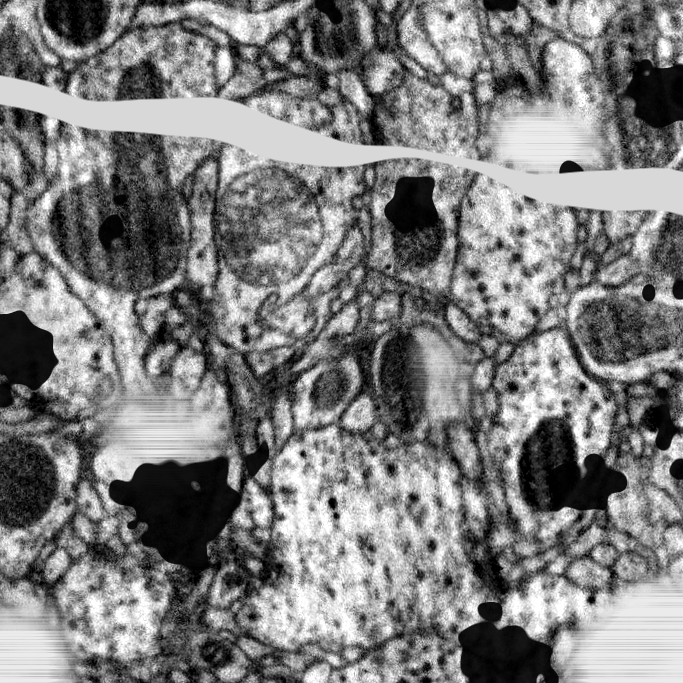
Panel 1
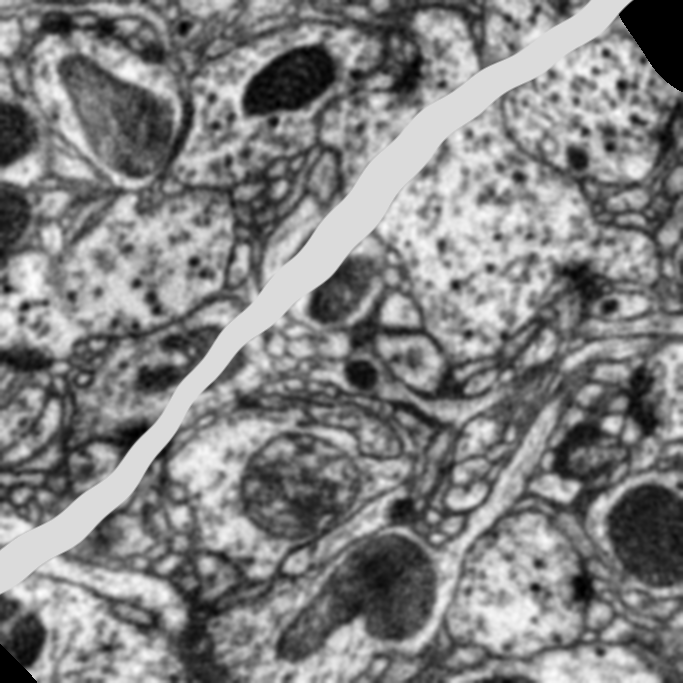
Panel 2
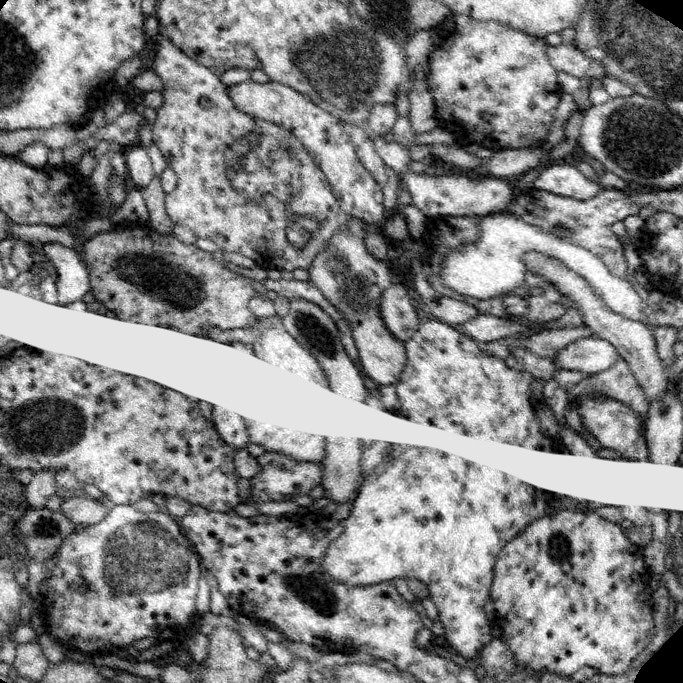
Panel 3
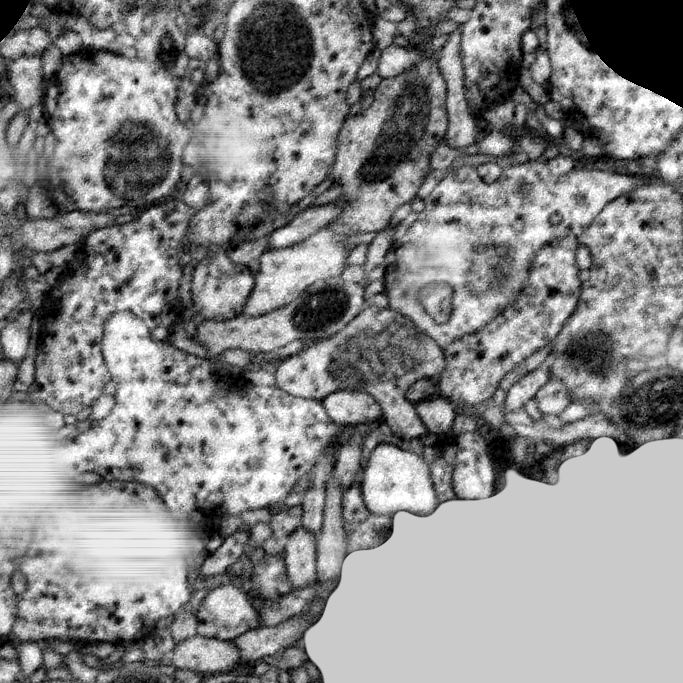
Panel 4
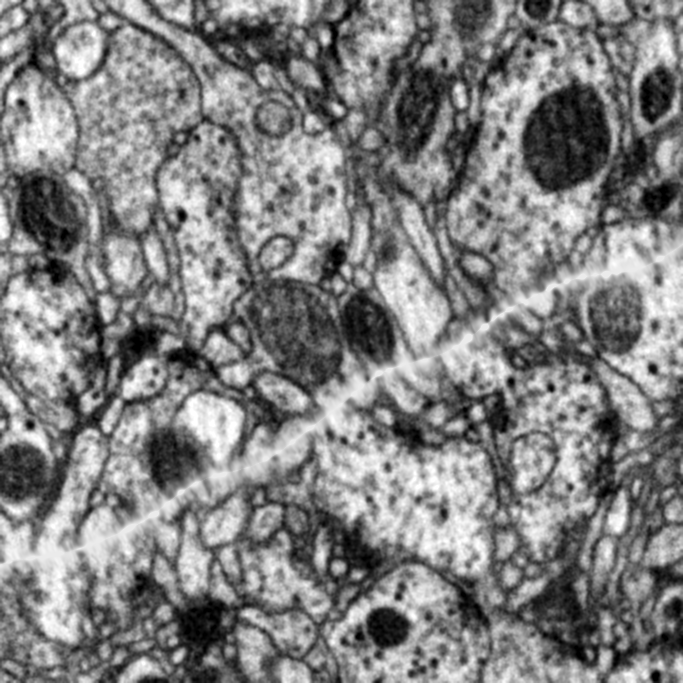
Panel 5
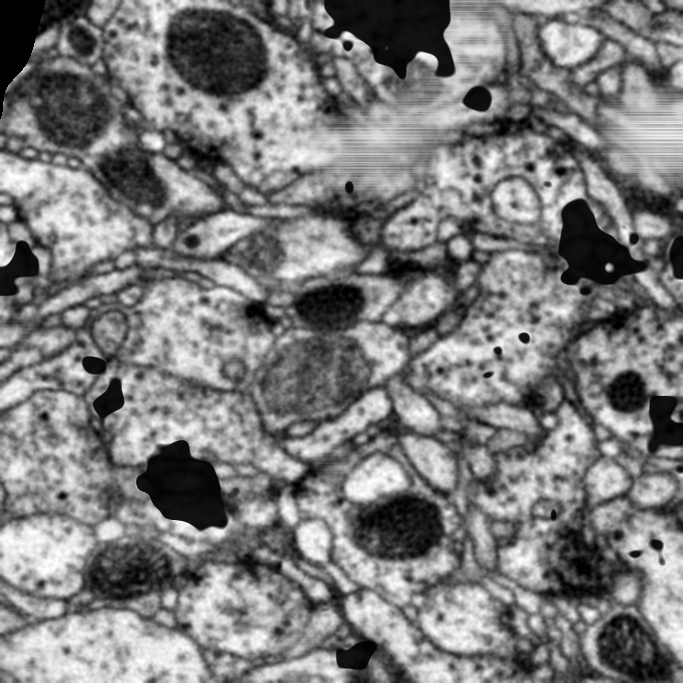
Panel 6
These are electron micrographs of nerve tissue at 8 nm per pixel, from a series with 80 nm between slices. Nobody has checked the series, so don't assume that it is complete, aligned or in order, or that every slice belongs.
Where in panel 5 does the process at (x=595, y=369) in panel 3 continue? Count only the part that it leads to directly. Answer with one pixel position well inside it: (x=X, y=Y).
(x=266, y=520)

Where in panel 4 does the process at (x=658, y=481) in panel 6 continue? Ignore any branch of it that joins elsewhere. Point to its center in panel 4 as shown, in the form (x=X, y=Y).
(x=207, y=656)

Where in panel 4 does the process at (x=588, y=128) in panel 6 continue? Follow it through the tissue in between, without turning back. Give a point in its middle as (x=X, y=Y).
(x=13, y=339)

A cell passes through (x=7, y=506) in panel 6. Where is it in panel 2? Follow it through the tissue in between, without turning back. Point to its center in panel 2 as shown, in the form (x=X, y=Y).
(x=392, y=594)

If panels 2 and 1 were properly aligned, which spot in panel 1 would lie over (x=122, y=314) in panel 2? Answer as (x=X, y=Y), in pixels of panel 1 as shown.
(x=495, y=194)

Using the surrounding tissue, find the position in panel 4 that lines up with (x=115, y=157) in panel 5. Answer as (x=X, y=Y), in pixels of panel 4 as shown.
(x=629, y=317)

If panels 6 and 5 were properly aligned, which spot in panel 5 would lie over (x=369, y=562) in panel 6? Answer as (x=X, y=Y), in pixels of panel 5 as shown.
(x=135, y=440)

